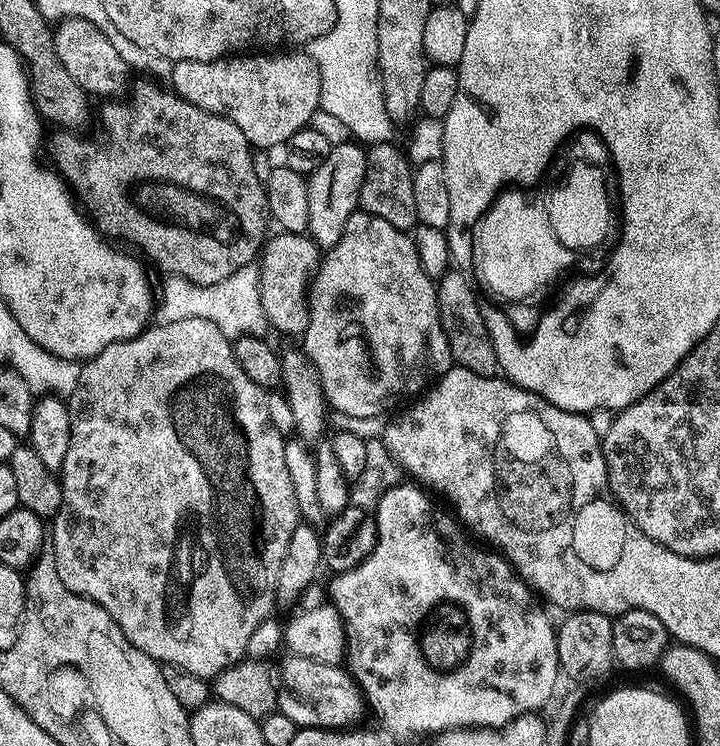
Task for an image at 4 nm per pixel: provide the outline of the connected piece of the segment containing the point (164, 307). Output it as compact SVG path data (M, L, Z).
M255 263L242 266L234 270L230 278L222 278L222 282L213 284L195 284L171 274L163 279L164 293L161 296L159 293L158 307L154 312L159 323L182 322L182 318L206 318L206 322L214 322L214 326L218 326L218 330L229 338L269 335L270 325L260 298L260 269Z

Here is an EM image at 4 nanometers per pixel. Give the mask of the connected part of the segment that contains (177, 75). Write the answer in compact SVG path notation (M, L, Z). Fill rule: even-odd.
M280 50L275 54L232 54L227 58L202 62L177 60L172 66L170 88L186 102L234 122L234 126L246 134L249 145L256 150L273 150L287 145L294 133L309 127L311 115L320 108L318 66L316 59L304 50Z

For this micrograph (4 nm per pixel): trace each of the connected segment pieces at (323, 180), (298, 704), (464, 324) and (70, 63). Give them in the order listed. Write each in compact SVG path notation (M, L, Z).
M349 142L332 147L326 162L307 177L310 196L310 220L307 235L321 250L333 248L350 222L350 214L360 208L362 178L366 172L366 151L359 143Z
M291 654L285 655L284 666L279 667L278 674L278 710L290 718L300 728L326 728L329 730L348 730L360 715L366 711L366 700L361 689L352 678L351 672L340 664L323 664L310 658Z
M459 270L445 272L436 284L436 301L453 361L459 367L479 376L496 376L500 372L498 354L494 350L494 342L484 321L484 311L480 308L475 290L472 289L471 280L464 277Z
M82 18L59 21L54 28L54 46L70 78L74 78L74 82L78 82L78 86L82 86L89 97L123 97L120 95L124 92L124 83L130 77L130 69L126 62L122 62L122 54L118 54L114 46L110 46L106 34L102 34L102 30L94 26L94 22L86 22Z

